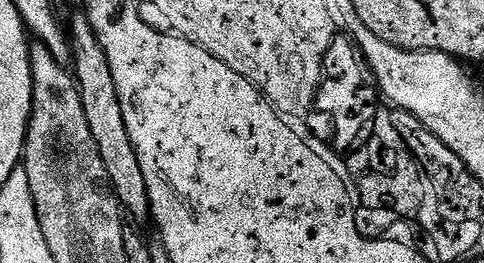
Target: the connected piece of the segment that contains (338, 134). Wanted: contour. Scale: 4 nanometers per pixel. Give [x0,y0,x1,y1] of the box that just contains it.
[312,36,379,154]

